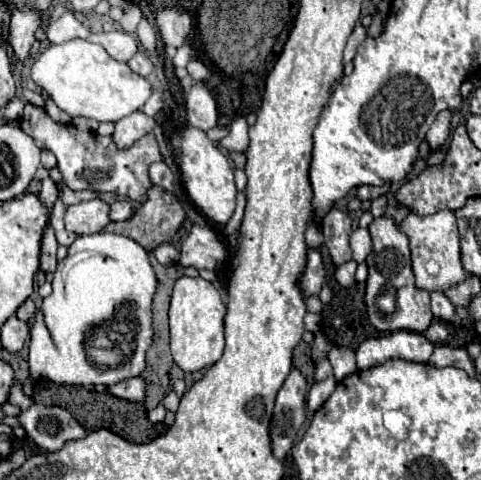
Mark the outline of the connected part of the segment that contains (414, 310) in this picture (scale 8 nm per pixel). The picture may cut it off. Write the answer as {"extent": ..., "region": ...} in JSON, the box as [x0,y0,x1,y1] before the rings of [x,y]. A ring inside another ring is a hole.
{"extent":[365,217,433,333],"region":[[[375,217],[373,223],[369,225],[369,233],[373,239],[373,251],[367,255],[367,265],[369,265],[369,277],[367,277],[367,293],[365,293],[365,303],[367,303],[367,313],[369,321],[375,329],[379,331],[415,331],[423,333],[431,321],[433,313],[429,307],[429,293],[425,289],[415,287],[415,275],[411,269],[411,253],[409,253],[409,239],[399,231],[393,219],[389,217]],[[383,295],[393,297],[395,309],[391,313],[381,311],[379,301]]]}

